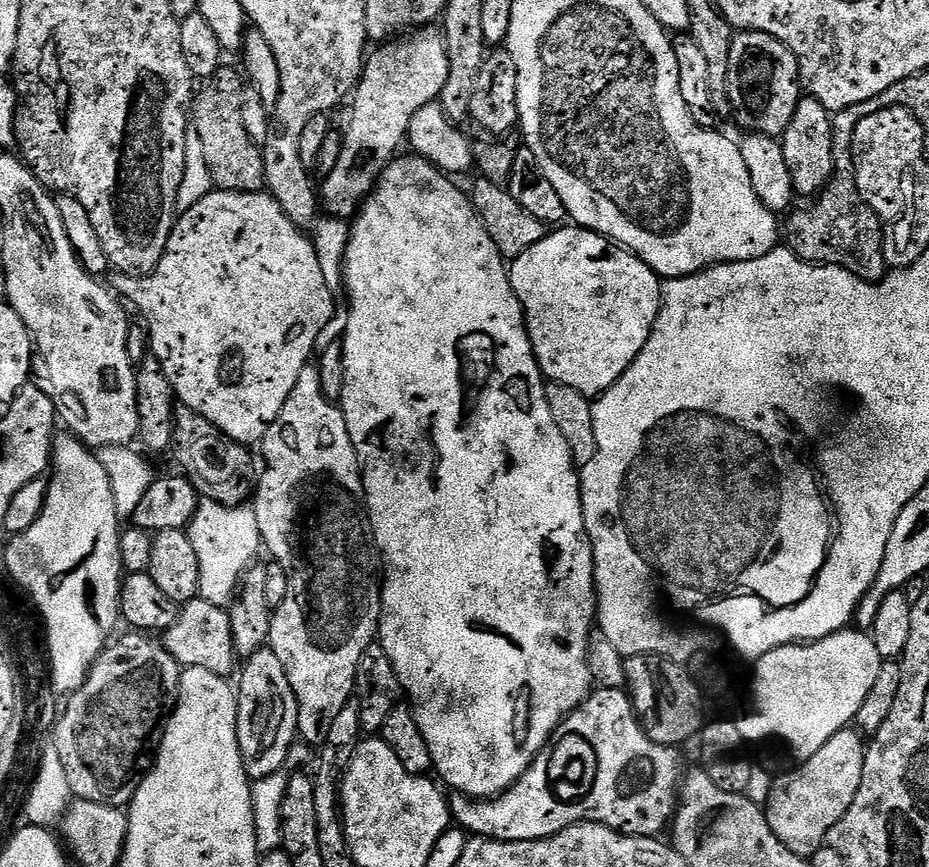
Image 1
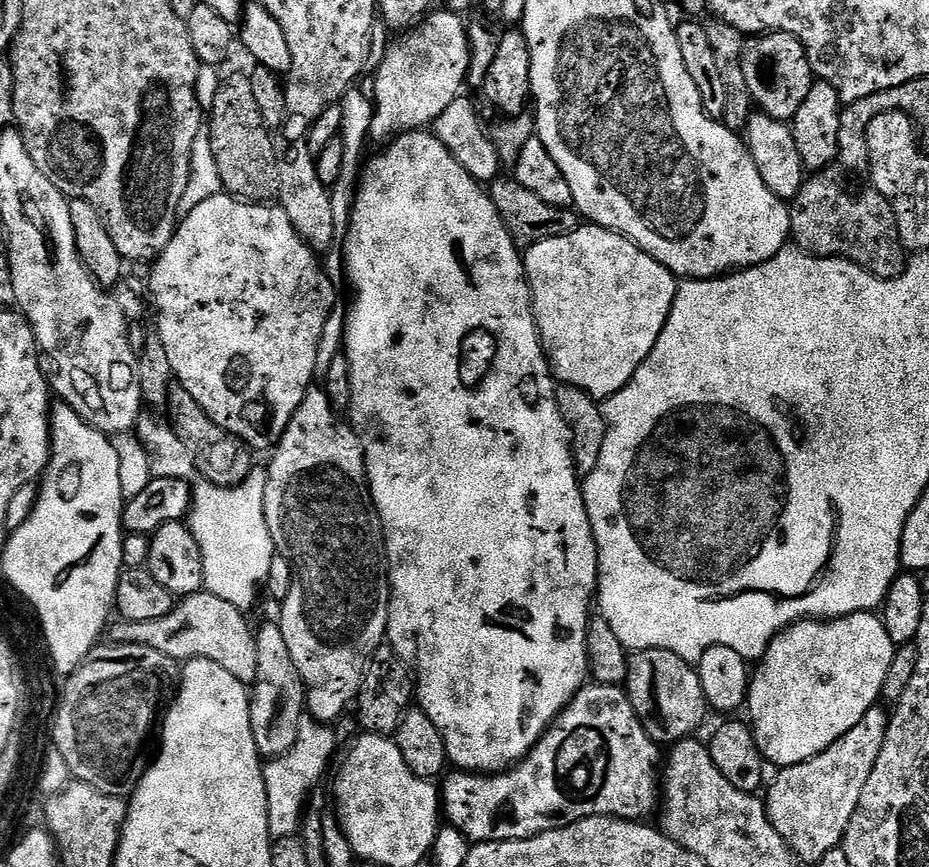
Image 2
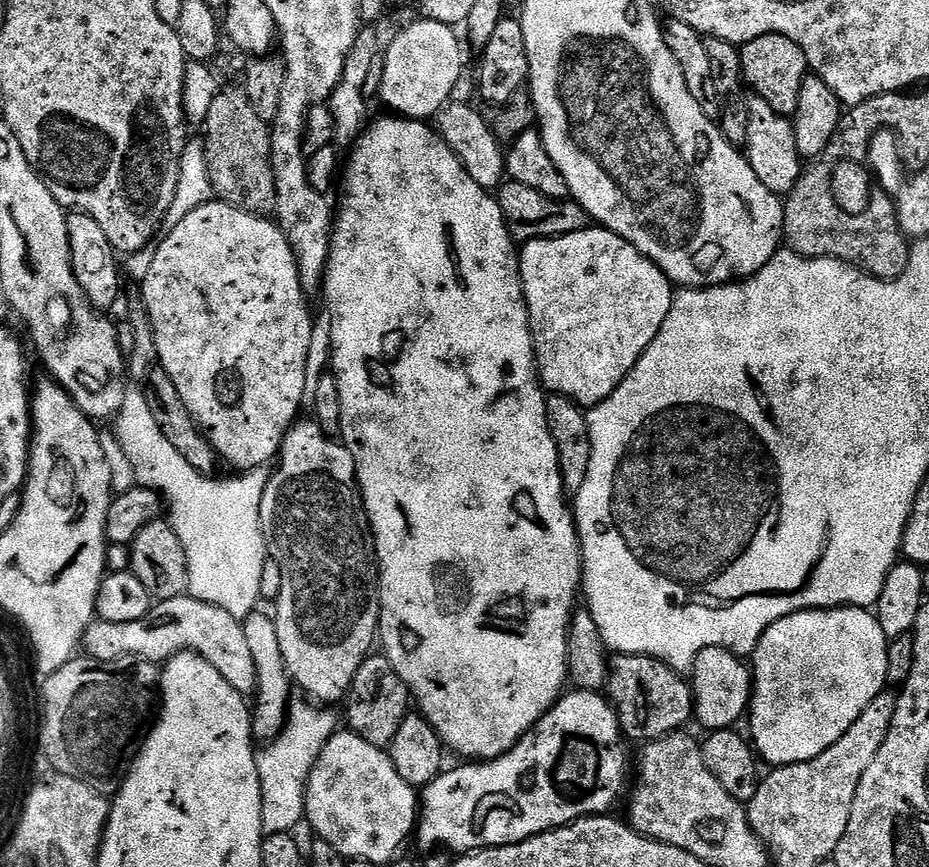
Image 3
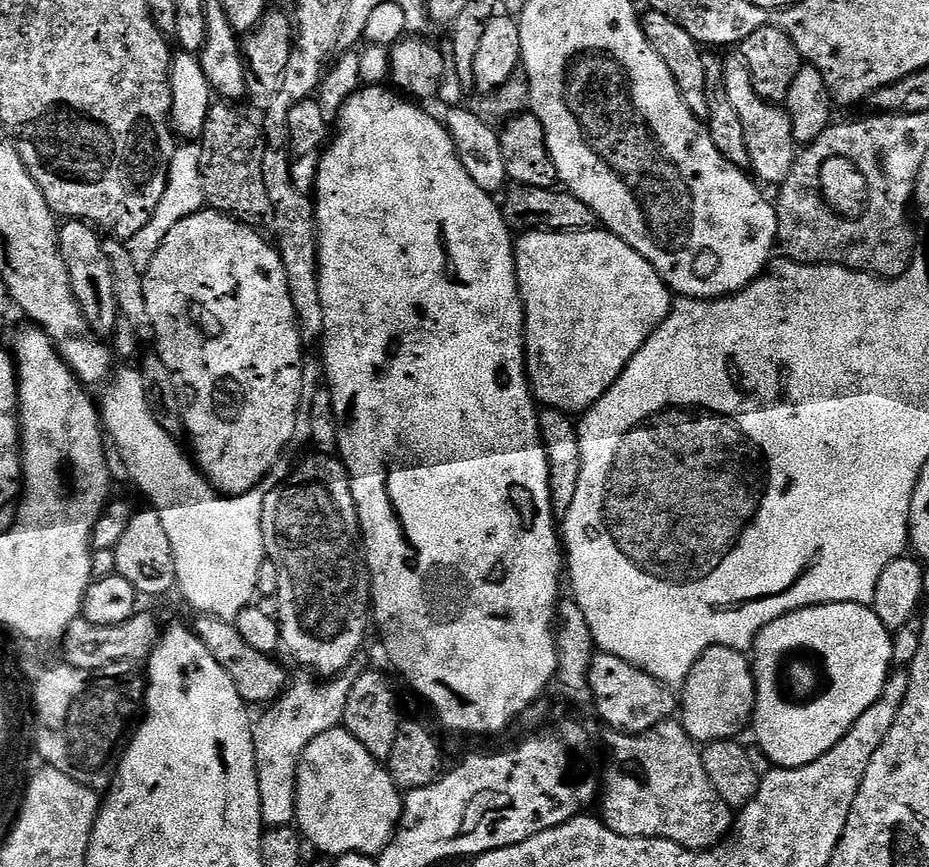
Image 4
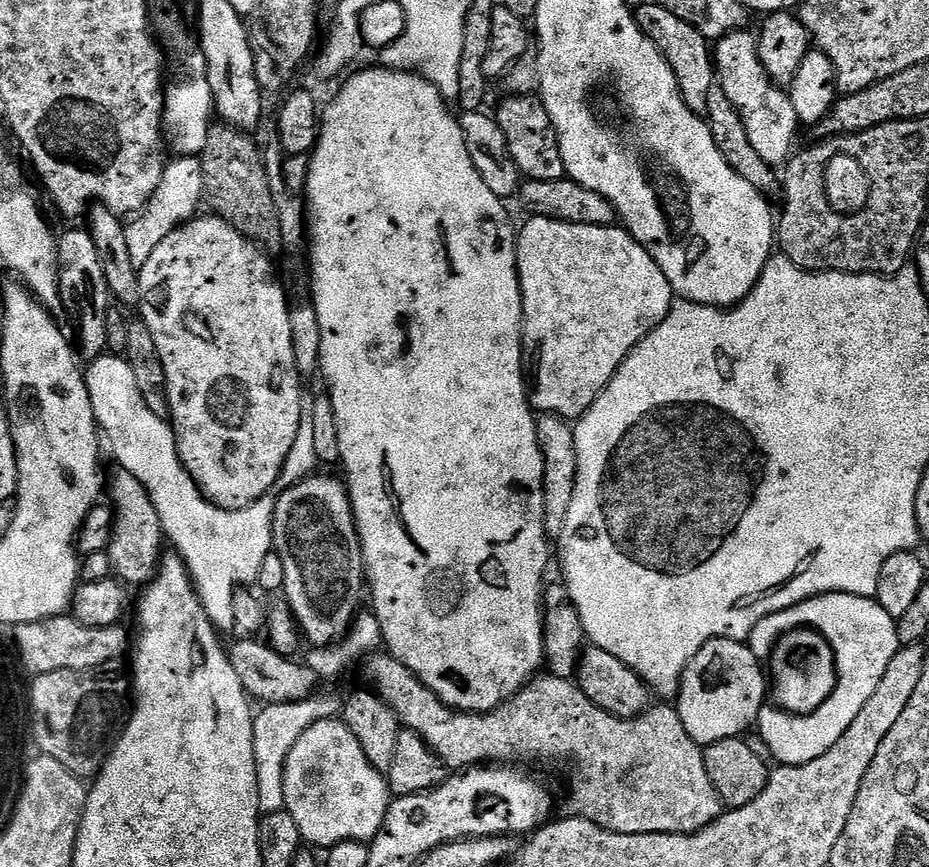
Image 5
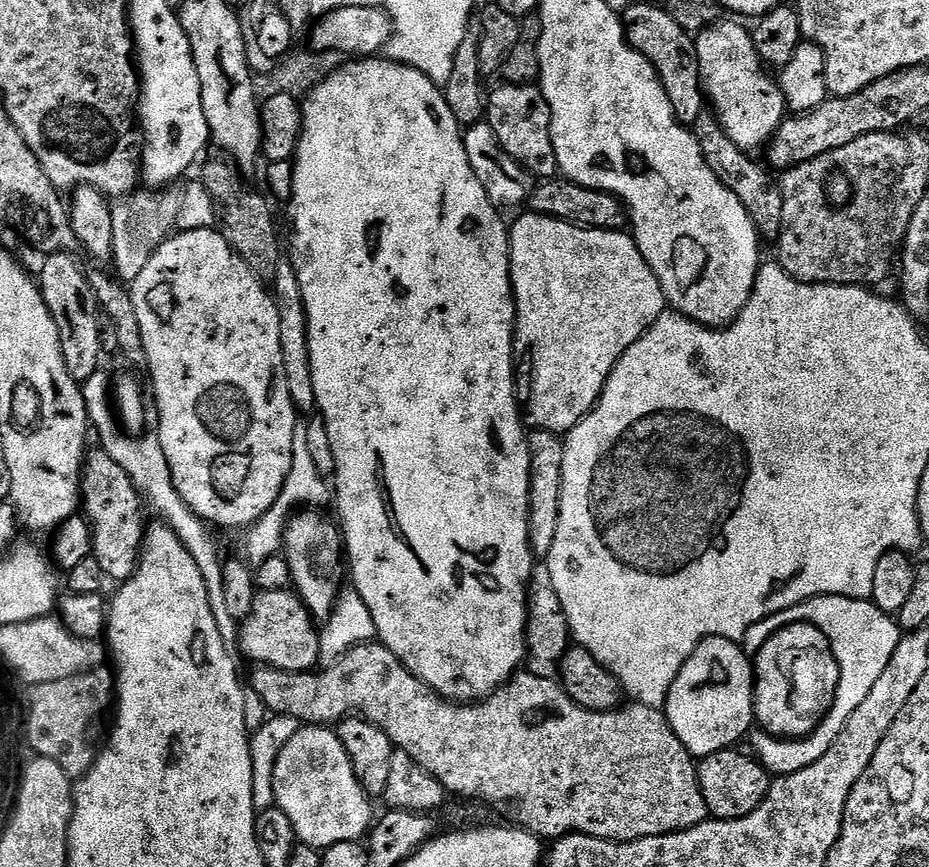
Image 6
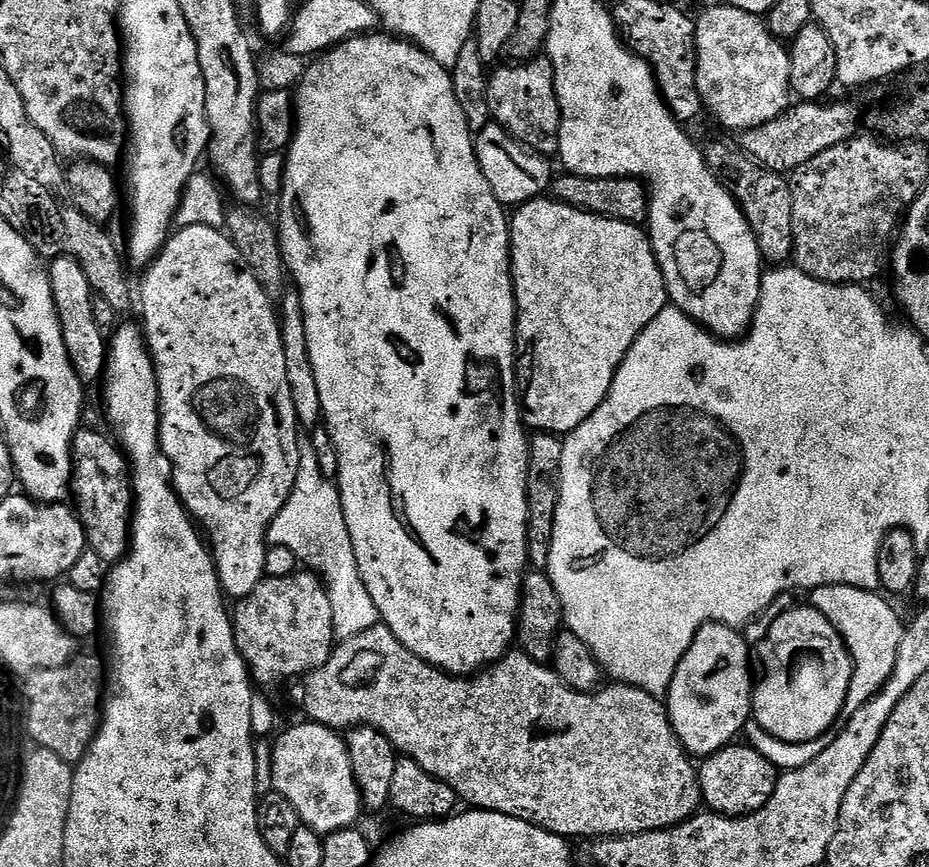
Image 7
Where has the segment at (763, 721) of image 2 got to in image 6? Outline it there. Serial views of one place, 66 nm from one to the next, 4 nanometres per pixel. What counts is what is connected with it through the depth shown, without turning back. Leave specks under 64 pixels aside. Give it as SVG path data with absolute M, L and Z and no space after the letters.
M822 596L819 597L820 612L828 616L822 620L822 627L827 633L833 648L836 649L836 660L840 663L840 686L836 691L836 701L820 725L811 734L803 738L772 738L769 744L760 744L754 749L765 768L776 774L797 772L822 758L830 746L846 730L846 722L858 706L874 690L874 682L882 678L882 670L890 662L898 646L902 632L897 621L884 612L871 599L857 600L855 596Z

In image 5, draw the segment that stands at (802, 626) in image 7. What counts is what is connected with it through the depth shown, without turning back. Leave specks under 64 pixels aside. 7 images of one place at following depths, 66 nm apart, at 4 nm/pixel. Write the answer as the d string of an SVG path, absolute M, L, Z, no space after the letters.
M819 631L792 632L780 640L780 646L772 654L772 672L770 668L770 692L776 695L775 703L783 711L793 716L809 716L817 712L830 698L836 685L836 655L832 646L820 635Z

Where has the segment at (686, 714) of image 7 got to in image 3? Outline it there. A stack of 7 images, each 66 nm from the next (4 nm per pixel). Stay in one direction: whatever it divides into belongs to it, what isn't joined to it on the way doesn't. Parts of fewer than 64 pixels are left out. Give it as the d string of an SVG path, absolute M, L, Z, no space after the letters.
M702 648L696 659L690 665L690 683L692 685L692 695L694 697L694 716L704 730L728 730L740 719L745 719L750 708L752 699L752 673L749 665L741 657L735 656L726 648Z

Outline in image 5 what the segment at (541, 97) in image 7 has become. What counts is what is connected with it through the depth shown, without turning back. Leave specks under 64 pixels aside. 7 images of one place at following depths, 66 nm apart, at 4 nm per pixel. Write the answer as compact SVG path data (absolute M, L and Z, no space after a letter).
M535 95L508 96L505 101L505 104L494 112L494 119L500 125L508 143L508 152L521 177L542 182L565 179L566 173L560 157L560 147L556 141L556 131L543 103Z

